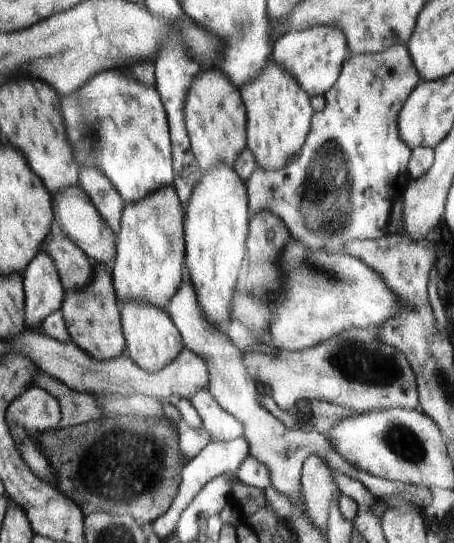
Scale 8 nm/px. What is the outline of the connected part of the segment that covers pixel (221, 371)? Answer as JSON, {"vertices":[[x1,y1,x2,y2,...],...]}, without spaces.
{"vertices":[[187,267,184,282,165,311,175,323,184,348,199,354,201,358,205,359,205,365,208,366,208,391,223,410,232,414,241,423,244,429,243,439,246,442,247,455,255,457,257,461,261,461,269,469,272,487,277,489,279,493,287,495,293,501,299,497,299,493,302,491,300,481,303,463,307,455,313,453,323,459,333,461,339,473,349,475,349,477,363,483,377,501,383,500,384,497,399,496,404,500,422,506,424,509,431,505,432,495,429,489,386,480,370,475,367,471,358,470,348,464,346,460,343,460,343,457,340,457,340,454,334,449,334,445,321,433,316,430,305,433,300,428,291,430,283,422,273,417,261,405,261,396,256,389,257,385,253,382,252,375,249,374,243,350,232,341,232,338,229,337,223,327,209,321,208,315,204,313,204,309,200,305,200,299,197,298,197,293,195,293,193,281,187,275]]}

